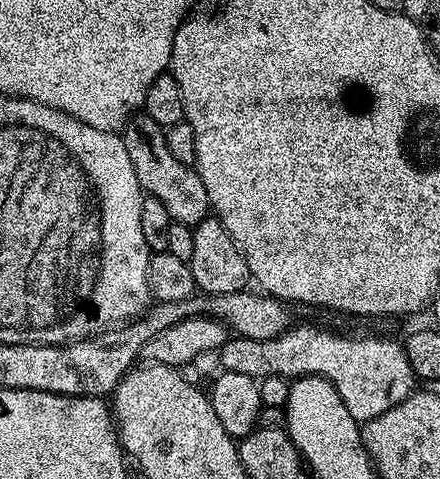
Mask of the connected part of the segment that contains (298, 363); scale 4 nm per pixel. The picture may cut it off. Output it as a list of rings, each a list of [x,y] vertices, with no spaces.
[[[314,324],[295,326],[270,340],[250,340],[240,335],[229,337],[218,351],[220,368],[257,380],[270,375],[324,378],[342,396],[350,416],[361,424],[374,416],[382,416],[382,412],[394,408],[394,404],[400,404],[417,389],[416,373],[399,341],[375,338],[372,334],[339,334]]]

